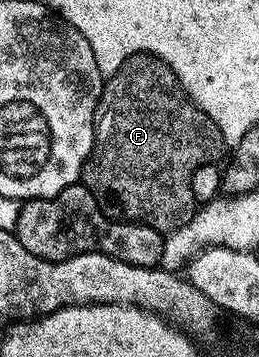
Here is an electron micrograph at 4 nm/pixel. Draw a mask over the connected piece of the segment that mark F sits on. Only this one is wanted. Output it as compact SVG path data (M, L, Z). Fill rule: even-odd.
M134 53L125 65L105 78L98 111L94 114L94 146L82 168L80 181L92 191L106 216L147 225L157 233L169 235L194 218L192 171L201 165L221 162L227 149L220 127L190 99L178 76L153 53Z

